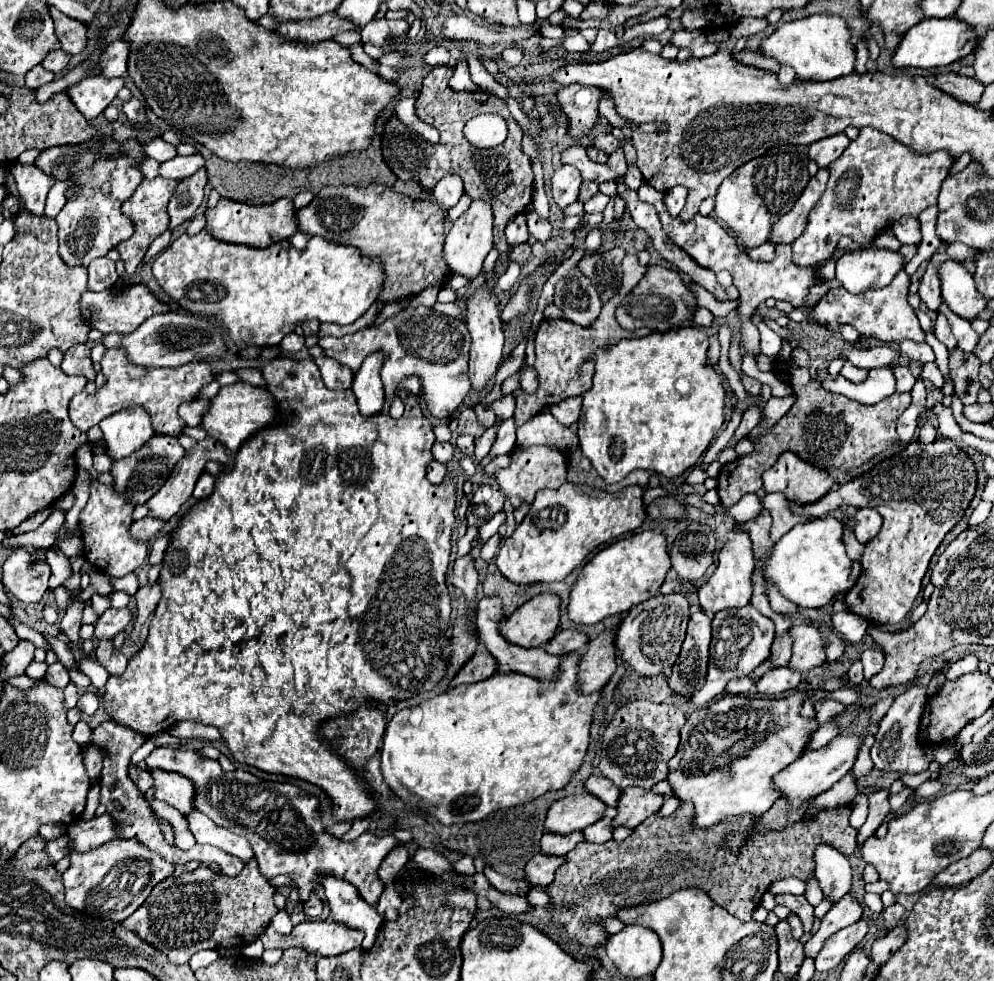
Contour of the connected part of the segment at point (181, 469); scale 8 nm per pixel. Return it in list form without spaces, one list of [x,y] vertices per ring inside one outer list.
[[[188,450],[186,456],[172,470],[166,484],[146,502],[150,510],[148,516],[168,522],[180,510],[180,506],[192,496],[194,484],[198,476],[204,472],[204,464],[208,460],[232,466],[232,454],[226,454],[226,450]]]

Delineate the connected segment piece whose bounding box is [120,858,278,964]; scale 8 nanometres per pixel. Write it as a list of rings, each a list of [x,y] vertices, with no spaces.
[[[256,858],[248,860],[242,874],[234,878],[198,866],[192,872],[170,876],[156,884],[148,900],[120,926],[164,952],[172,964],[186,964],[198,950],[244,948],[252,940],[258,940],[278,912],[274,894],[276,888],[258,870]]]

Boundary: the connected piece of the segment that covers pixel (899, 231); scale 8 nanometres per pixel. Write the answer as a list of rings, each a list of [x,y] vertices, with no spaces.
[[[902,218],[902,220],[898,220],[896,224],[892,224],[892,234],[902,244],[918,244],[920,238],[922,238],[918,218]]]

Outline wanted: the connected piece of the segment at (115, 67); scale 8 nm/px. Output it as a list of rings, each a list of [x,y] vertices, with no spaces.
[[[120,38],[120,40],[112,42],[104,50],[104,60],[100,58],[102,74],[108,76],[108,78],[112,78],[112,76],[124,76],[126,74],[126,66],[128,66],[128,54],[130,54],[128,40]]]

